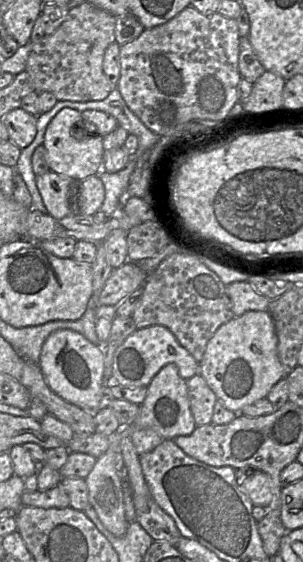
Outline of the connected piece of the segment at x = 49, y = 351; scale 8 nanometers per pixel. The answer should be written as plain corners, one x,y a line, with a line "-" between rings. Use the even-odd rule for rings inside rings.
60,329
45,340
38,364
53,392
93,416
105,401
102,343
93,344
79,332

